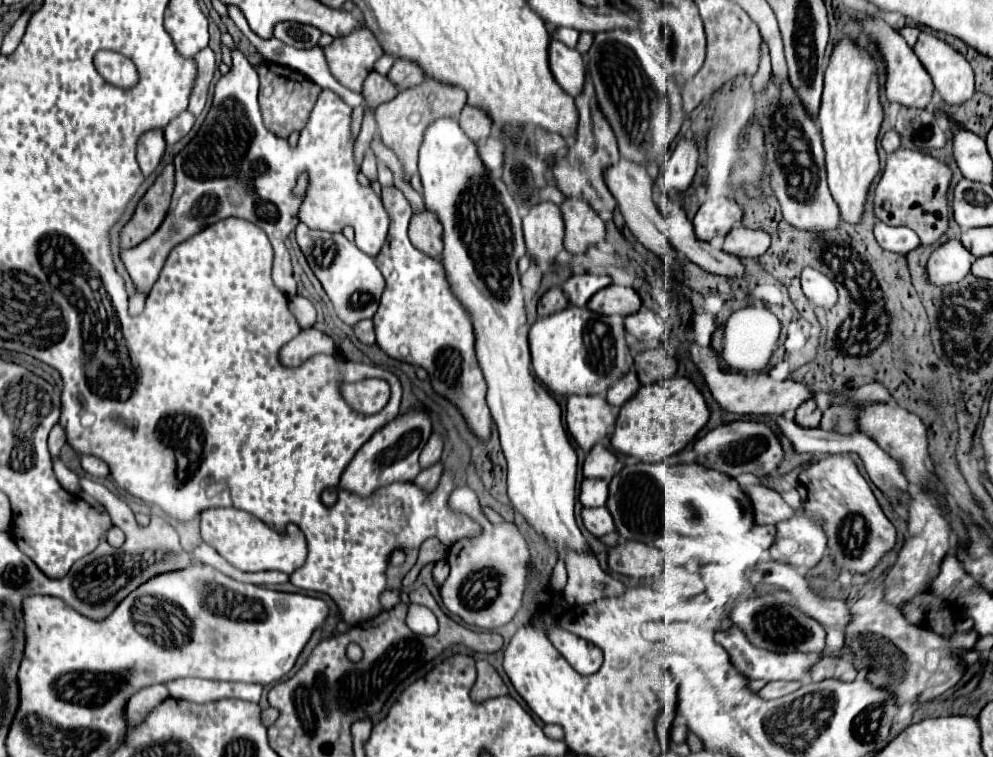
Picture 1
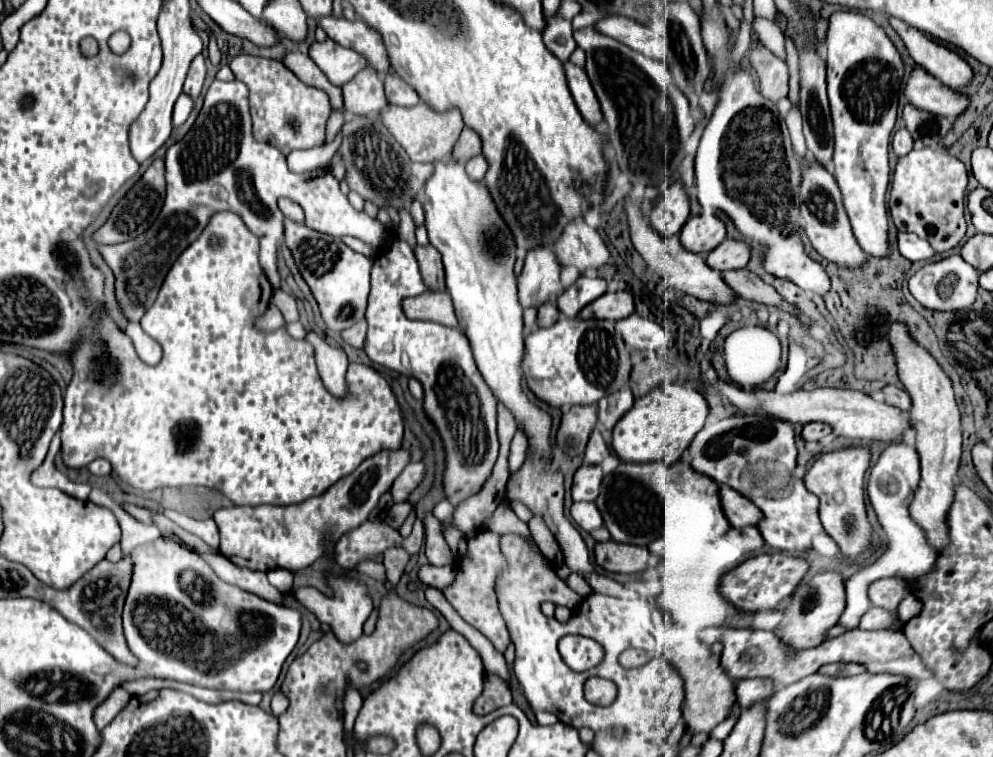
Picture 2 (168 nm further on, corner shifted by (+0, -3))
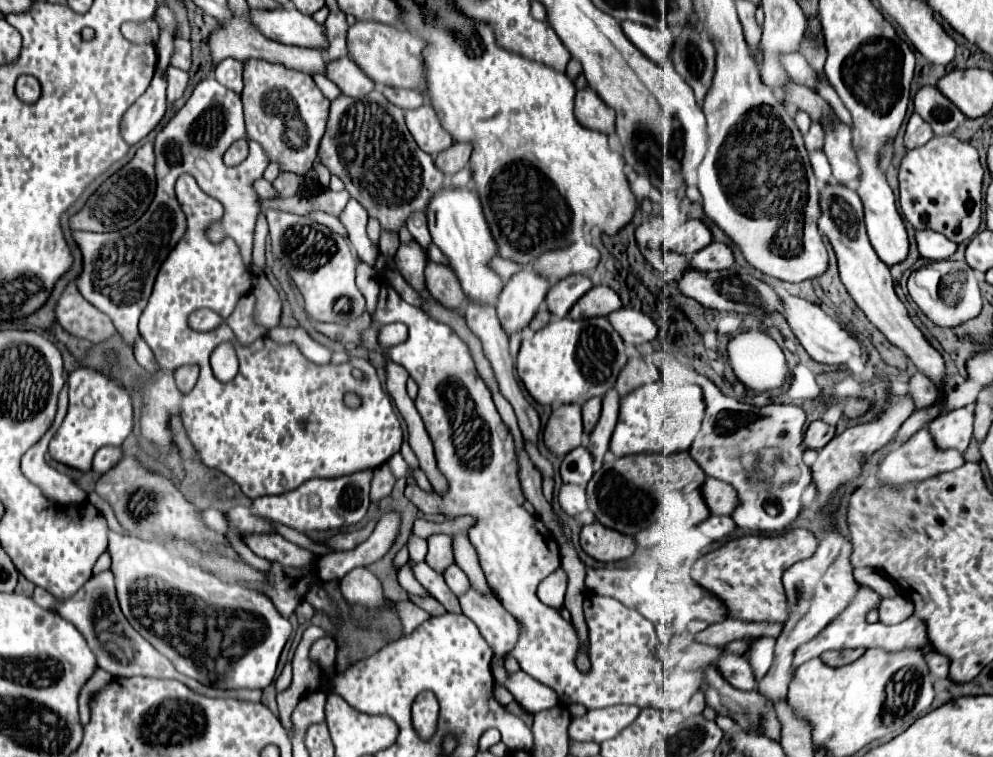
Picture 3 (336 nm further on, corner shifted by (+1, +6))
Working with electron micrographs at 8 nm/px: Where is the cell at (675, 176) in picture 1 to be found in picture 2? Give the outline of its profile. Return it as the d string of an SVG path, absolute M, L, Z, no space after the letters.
M680 180L670 184L651 212L653 226L663 236L675 236L690 216L690 202Z

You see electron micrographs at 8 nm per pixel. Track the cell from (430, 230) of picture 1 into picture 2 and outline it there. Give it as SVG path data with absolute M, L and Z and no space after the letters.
M415 244L413 252L419 262L425 284L435 290L445 290L445 274L443 274L443 262L441 262L439 250L431 244L427 244L427 246Z

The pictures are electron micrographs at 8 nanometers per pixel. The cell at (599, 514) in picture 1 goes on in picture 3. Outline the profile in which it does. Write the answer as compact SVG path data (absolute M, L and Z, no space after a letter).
M564 483L558 491L558 503L562 507L564 513L568 515L576 515L588 509L588 497L586 497L586 489L572 485L572 483Z

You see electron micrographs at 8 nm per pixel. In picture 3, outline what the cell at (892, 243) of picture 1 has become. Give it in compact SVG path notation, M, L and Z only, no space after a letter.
M930 229L916 231L916 241L918 241L920 255L930 259L930 261L950 259L958 249L958 243L954 243L954 241L946 239L944 235L938 235L938 233L930 231Z

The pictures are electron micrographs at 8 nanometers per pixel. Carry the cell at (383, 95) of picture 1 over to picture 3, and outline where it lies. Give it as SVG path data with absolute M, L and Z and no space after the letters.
M350 57L334 59L334 63L328 61L326 77L348 97L362 97L374 89L374 81Z

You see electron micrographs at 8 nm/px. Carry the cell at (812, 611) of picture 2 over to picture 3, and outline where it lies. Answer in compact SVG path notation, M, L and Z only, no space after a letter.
M836 527L822 529L820 545L814 553L814 557L800 561L792 565L784 573L784 589L788 595L788 605L790 605L790 619L784 623L784 631L776 639L776 657L774 663L768 671L768 675L758 683L758 691L766 695L772 703L776 699L782 699L788 691L788 683L792 679L792 657L796 647L802 643L814 639L854 597L858 583L852 577L852 565L850 565L850 539L842 535Z

